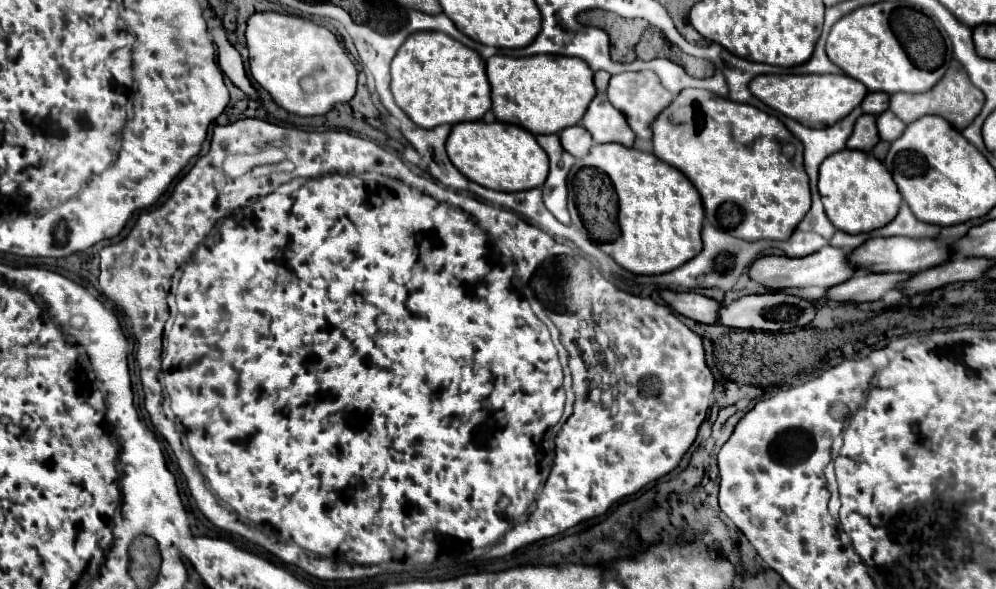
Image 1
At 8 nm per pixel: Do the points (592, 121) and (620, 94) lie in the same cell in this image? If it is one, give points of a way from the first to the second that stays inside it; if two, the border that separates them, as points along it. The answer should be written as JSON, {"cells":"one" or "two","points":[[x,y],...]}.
{"cells":"two","points":[[605,93],[612,106],[624,114],[630,128],[635,132],[637,140]]}

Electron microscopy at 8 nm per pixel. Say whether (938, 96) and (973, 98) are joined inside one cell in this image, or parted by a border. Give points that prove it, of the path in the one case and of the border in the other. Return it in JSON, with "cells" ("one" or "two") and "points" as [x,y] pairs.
{"cells":"one","points":[[961,106]]}

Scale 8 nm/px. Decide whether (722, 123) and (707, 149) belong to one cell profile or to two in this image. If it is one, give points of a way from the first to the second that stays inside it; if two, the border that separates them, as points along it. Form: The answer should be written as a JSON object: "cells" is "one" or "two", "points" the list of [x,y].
{"cells":"one","points":[[716,147]]}

